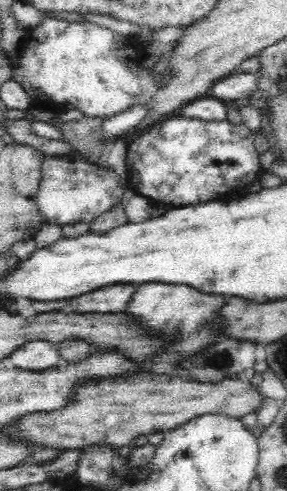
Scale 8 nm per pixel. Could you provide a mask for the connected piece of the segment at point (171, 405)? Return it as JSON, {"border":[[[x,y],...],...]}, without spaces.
{"border":[[[132,377],[129,381],[125,379],[103,380],[101,383],[93,383],[89,387],[80,389],[78,396],[63,409],[51,413],[51,415],[31,415],[21,420],[18,425],[23,433],[24,439],[38,441],[43,446],[58,447],[59,449],[92,448],[95,446],[110,446],[119,448],[127,445],[149,433],[170,432],[172,429],[185,425],[195,417],[203,415],[223,415],[230,419],[241,420],[246,415],[258,415],[265,398],[259,391],[258,385],[249,381],[241,381],[236,377],[225,377],[221,381],[197,381],[192,378],[183,377]]]}

